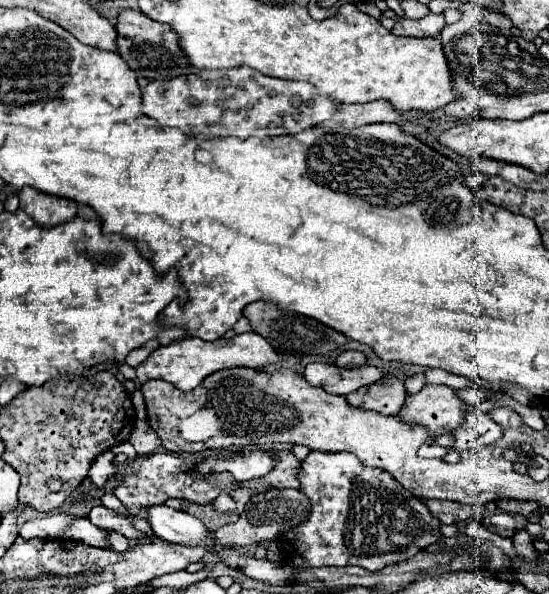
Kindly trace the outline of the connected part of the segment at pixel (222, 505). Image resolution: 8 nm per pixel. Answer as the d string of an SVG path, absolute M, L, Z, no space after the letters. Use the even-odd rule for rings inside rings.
M221 493L213 502L213 507L219 512L233 511L236 509L236 503L226 493Z

